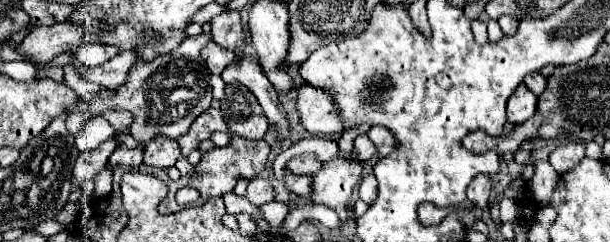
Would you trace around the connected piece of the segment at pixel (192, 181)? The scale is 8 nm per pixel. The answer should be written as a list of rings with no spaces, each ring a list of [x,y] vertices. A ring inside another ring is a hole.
[[[231,136],[231,142],[229,142],[227,146],[223,146],[223,148],[213,148],[213,150],[209,150],[209,152],[205,152],[205,154],[201,156],[201,162],[193,168],[193,170],[195,170],[195,176],[193,176],[193,178],[181,178],[181,180],[177,180],[177,182],[171,180],[169,194],[167,194],[167,198],[159,204],[159,212],[161,212],[161,214],[173,214],[173,212],[177,212],[177,210],[181,208],[181,206],[175,202],[175,192],[177,192],[181,186],[185,186],[185,184],[189,184],[189,186],[193,186],[193,188],[199,190],[201,198],[197,200],[197,204],[203,204],[203,202],[207,202],[207,200],[211,200],[211,198],[215,198],[215,196],[223,196],[223,194],[231,192],[231,190],[235,188],[235,184],[237,184],[239,178],[245,178],[245,180],[255,178],[255,176],[265,168],[267,156],[269,156],[269,144],[267,144],[265,140],[245,140],[245,138],[239,138],[239,136]]]

